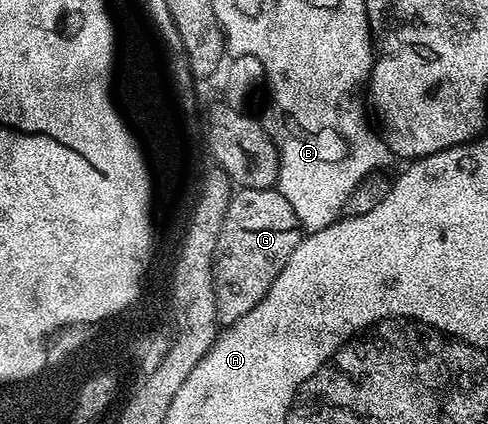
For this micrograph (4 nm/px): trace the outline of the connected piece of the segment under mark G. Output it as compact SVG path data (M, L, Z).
M240 188L232 192L219 242L215 247L213 280L215 282L215 310L219 325L226 327L249 315L269 291L273 279L281 275L289 255L299 246L301 224L293 207L277 188Z

